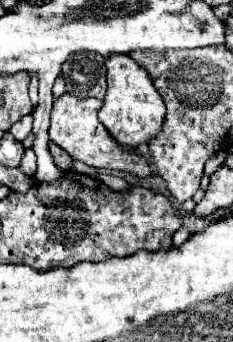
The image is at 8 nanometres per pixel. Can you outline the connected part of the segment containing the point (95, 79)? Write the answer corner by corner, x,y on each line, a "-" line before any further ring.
99,53
71,55
63,63
61,77
67,83
67,91
77,97
103,99
105,95
105,59

